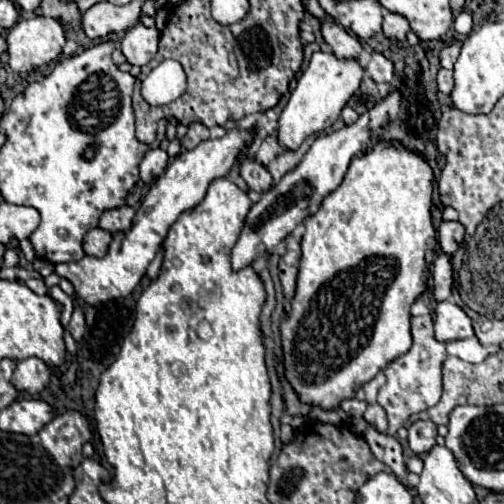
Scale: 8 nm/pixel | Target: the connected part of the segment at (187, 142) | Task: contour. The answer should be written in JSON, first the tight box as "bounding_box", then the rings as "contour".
{"bounding_box":[181,123,209,149],"contour":[[[193,123],[193,125],[189,125],[189,131],[187,131],[187,135],[183,137],[181,145],[183,145],[185,149],[193,149],[195,145],[199,145],[199,143],[205,141],[205,139],[209,139],[209,129],[207,129],[205,125],[201,125],[201,123]]]}

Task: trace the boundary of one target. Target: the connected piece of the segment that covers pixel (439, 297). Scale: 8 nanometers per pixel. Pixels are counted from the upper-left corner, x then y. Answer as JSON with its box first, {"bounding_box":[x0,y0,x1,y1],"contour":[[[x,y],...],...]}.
{"bounding_box":[433,255,453,303],"contour":[[[439,255],[437,261],[433,263],[433,297],[437,303],[451,297],[451,285],[453,285],[451,257]]]}

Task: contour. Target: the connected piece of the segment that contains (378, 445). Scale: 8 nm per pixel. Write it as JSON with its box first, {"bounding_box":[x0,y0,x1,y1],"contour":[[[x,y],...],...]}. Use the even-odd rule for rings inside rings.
{"bounding_box":[363,427,415,491],"contour":[[[367,427],[367,431],[365,431],[363,437],[365,437],[365,441],[369,443],[373,455],[375,455],[379,461],[383,461],[383,463],[391,469],[391,473],[393,473],[405,487],[409,487],[411,491],[415,491],[415,489],[407,483],[407,473],[409,473],[409,471],[407,471],[407,467],[405,467],[401,443],[399,443],[395,437],[391,437],[391,435],[383,435],[383,433],[375,431],[373,427]]]}

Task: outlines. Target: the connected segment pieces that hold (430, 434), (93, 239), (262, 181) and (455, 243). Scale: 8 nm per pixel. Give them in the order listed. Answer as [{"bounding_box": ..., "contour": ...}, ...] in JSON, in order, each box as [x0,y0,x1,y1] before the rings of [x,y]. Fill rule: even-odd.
[{"bounding_box":[409,421,437,455],"contour":[[[415,421],[409,427],[409,447],[415,455],[425,455],[433,445],[435,445],[435,437],[437,437],[437,425],[433,425],[433,421]]]},{"bounding_box":[83,229,111,257],"contour":[[[89,229],[89,233],[85,233],[85,239],[83,239],[83,249],[87,255],[93,255],[93,257],[103,257],[109,249],[109,243],[111,243],[111,233],[105,231],[105,229]]]},{"bounding_box":[241,159,273,193],"contour":[[[251,159],[241,161],[241,177],[245,179],[245,183],[249,185],[251,191],[259,191],[259,193],[265,193],[273,185],[271,173],[263,165],[259,165],[257,161],[251,161]]]},{"bounding_box":[439,221,465,255],"contour":[[[443,221],[439,227],[439,245],[447,255],[453,255],[463,243],[465,227],[459,221]]]}]

